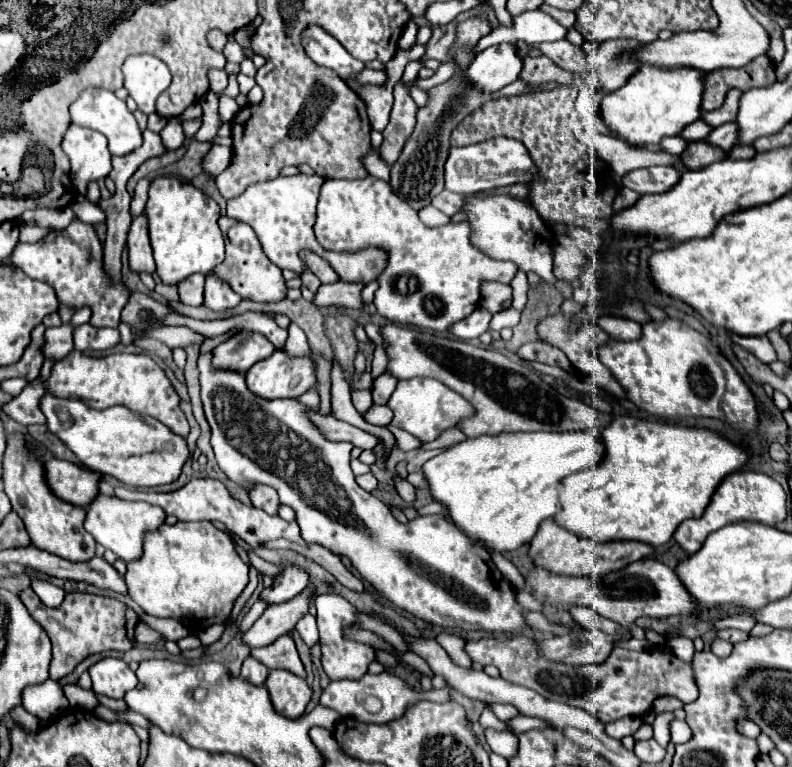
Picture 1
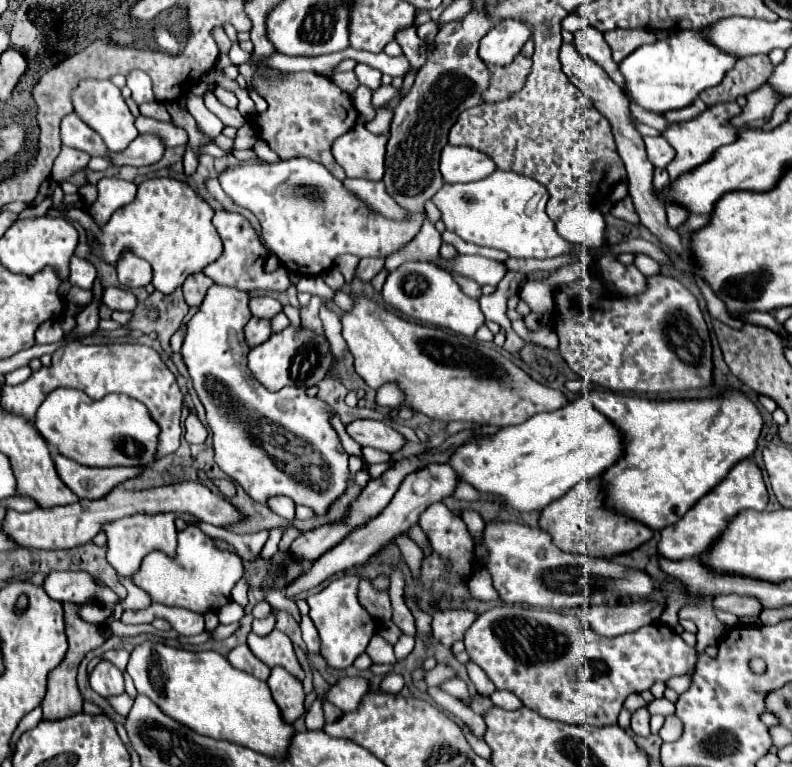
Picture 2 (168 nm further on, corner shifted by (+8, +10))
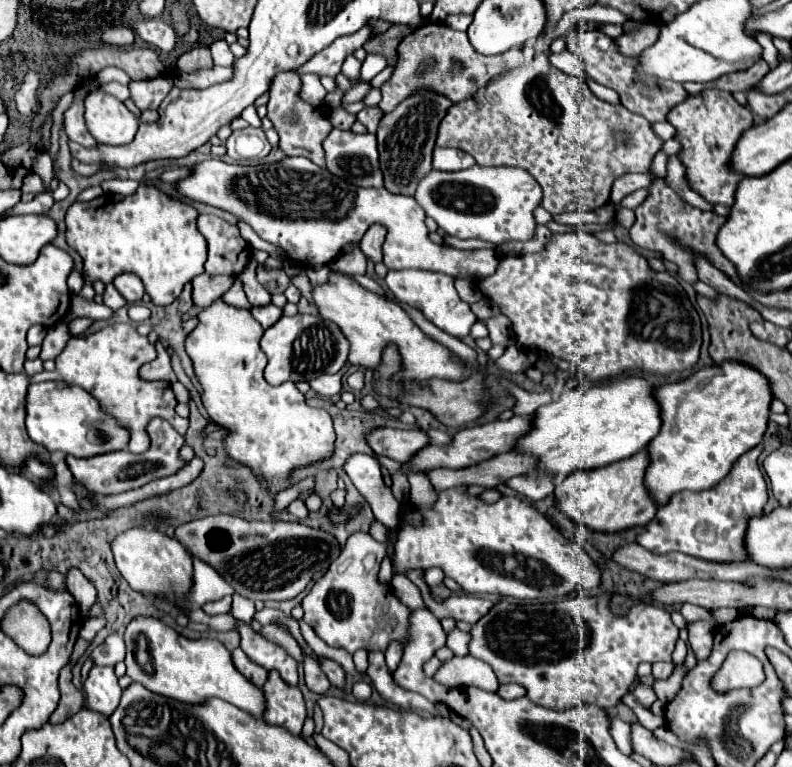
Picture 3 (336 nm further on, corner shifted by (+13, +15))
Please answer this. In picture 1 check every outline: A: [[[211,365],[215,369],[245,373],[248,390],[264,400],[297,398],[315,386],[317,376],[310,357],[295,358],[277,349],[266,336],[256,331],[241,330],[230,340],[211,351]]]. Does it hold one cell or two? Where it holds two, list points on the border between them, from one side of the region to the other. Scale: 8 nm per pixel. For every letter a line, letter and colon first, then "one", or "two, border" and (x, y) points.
A: two, border (276, 348), (269, 356), (256, 361), (244, 372)

